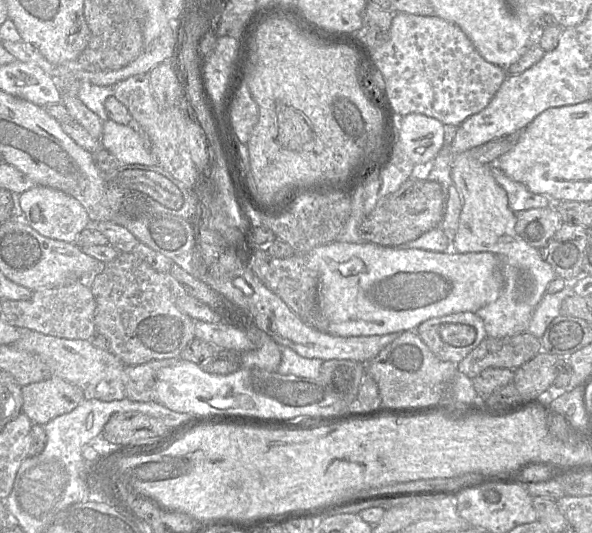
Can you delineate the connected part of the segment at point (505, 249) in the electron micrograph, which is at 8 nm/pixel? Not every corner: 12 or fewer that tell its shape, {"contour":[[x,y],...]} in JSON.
{"contour":[[463,152],[451,251],[501,258],[504,286],[480,308],[488,337],[528,331],[557,278],[515,231],[491,167]]}

